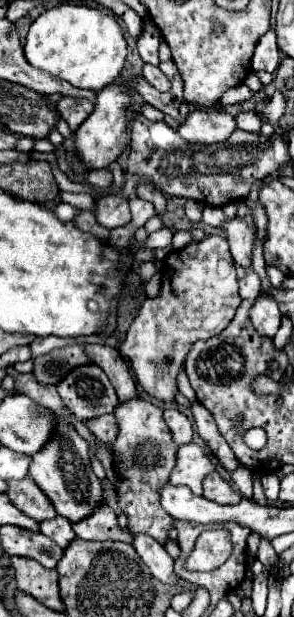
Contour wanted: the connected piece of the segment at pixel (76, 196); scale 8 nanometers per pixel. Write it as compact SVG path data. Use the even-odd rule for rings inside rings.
M59 192L62 202L71 204L78 209L88 209L94 213L95 200L89 194Z

